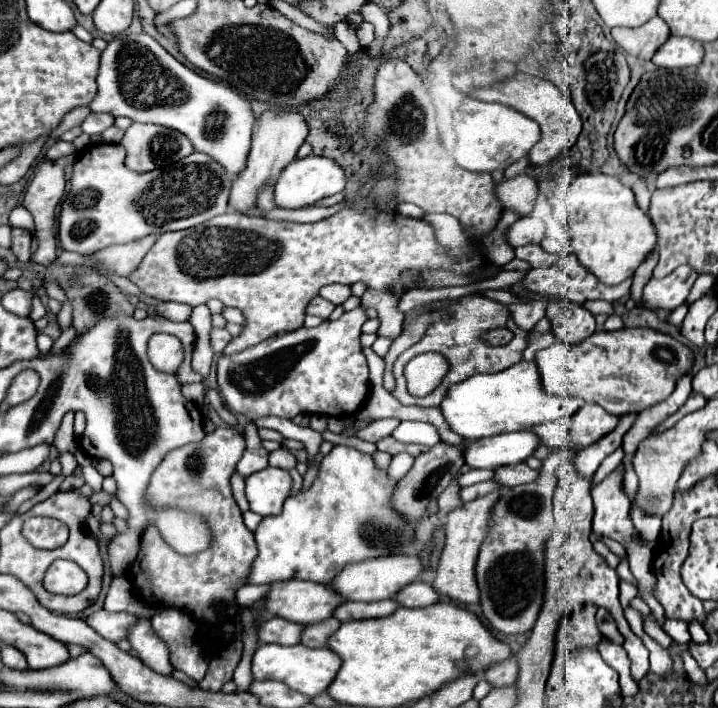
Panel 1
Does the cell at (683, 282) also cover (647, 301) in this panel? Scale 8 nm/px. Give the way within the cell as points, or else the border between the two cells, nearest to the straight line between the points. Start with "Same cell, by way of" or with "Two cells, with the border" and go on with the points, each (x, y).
Same cell, by way of (666, 294)

